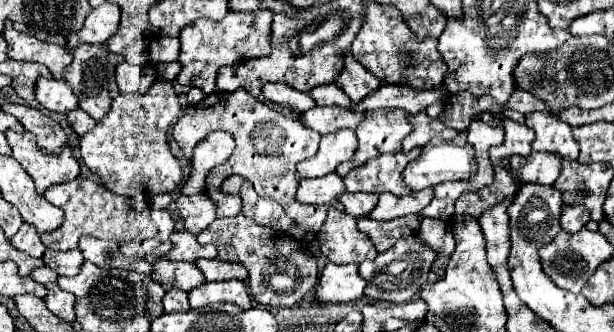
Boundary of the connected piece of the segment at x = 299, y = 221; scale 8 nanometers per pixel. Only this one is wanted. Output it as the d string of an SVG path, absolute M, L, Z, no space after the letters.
M236 89L228 95L220 95L220 91L214 91L208 97L204 97L200 103L188 105L184 115L176 121L172 135L186 157L186 145L196 145L196 143L200 143L202 135L208 135L208 131L218 131L218 129L230 131L236 141L236 147L228 161L224 161L222 165L214 167L208 173L206 193L212 197L214 193L218 193L218 187L226 177L240 175L252 183L252 187L256 189L258 195L270 197L284 207L288 217L294 219L296 225L300 227L300 229L290 231L296 239L300 239L300 235L304 235L304 231L312 231L312 233L320 231L320 227L326 221L328 207L326 205L302 205L294 199L296 187L298 187L296 163L316 155L320 135L316 135L316 131L304 127L300 121L290 119L280 109L270 107L264 101L260 101L240 89Z

